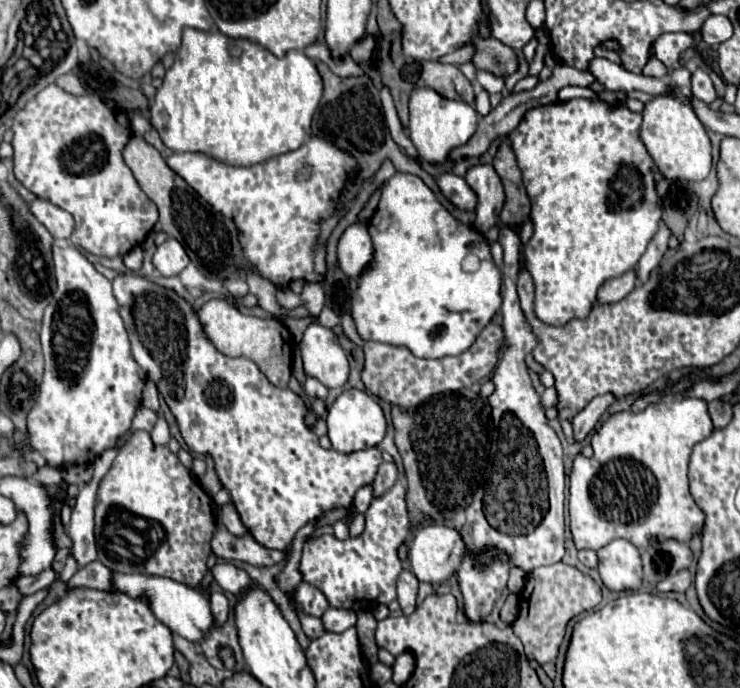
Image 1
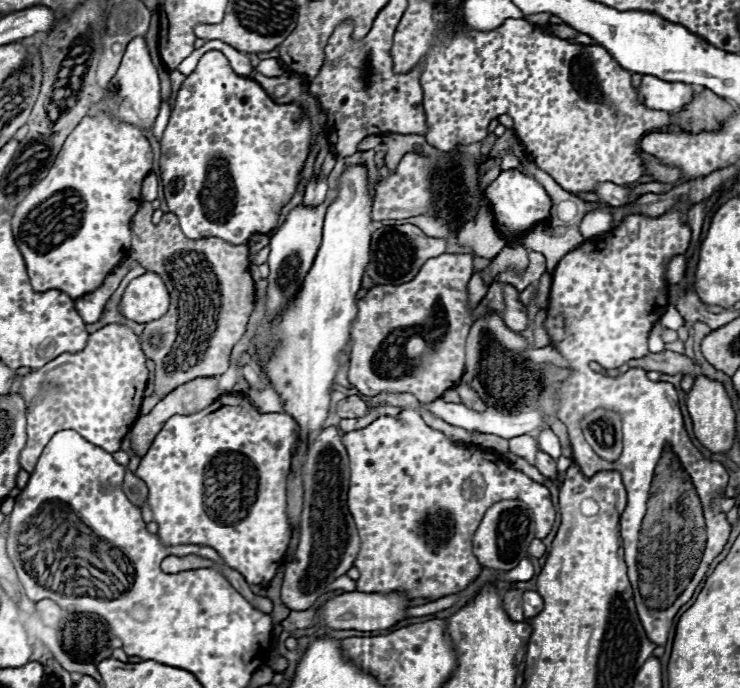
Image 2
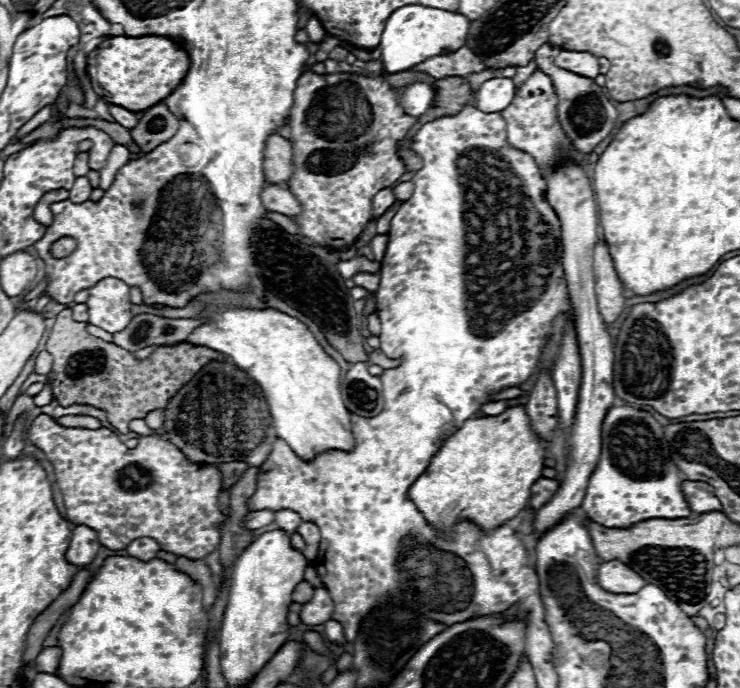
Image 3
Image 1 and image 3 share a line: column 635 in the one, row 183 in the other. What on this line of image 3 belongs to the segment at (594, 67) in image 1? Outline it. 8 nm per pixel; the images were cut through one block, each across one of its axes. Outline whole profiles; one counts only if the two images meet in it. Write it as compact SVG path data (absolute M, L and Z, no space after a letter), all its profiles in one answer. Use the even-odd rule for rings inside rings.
M78 176L74 180L74 186L70 188L70 200L72 202L84 202L90 198L90 192L92 192L92 186L88 182L86 176Z

